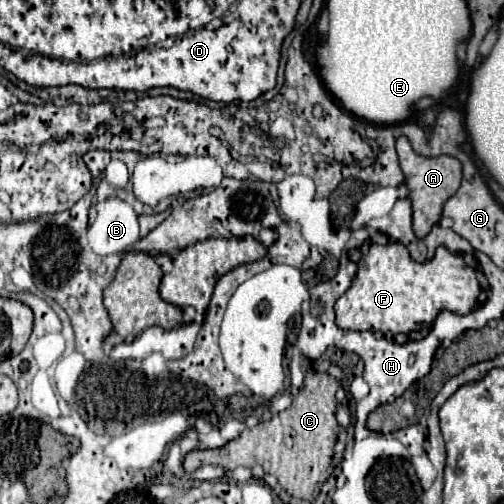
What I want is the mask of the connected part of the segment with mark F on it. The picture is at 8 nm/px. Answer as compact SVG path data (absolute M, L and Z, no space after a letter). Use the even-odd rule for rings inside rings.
M399 242L387 246L371 244L369 252L357 262L357 276L351 288L337 300L337 326L345 330L373 330L383 334L409 334L419 324L433 324L441 310L469 314L479 296L475 270L465 264L461 254L451 254L445 246L429 262L415 262Z

